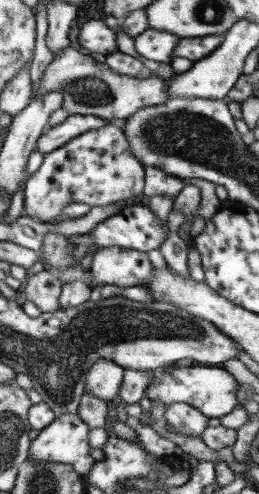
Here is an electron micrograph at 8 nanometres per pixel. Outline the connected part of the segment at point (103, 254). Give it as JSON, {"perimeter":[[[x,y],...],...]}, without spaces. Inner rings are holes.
{"perimeter":[[[114,246],[96,250],[90,270],[100,285],[145,287],[155,269],[148,259],[148,252]]]}

